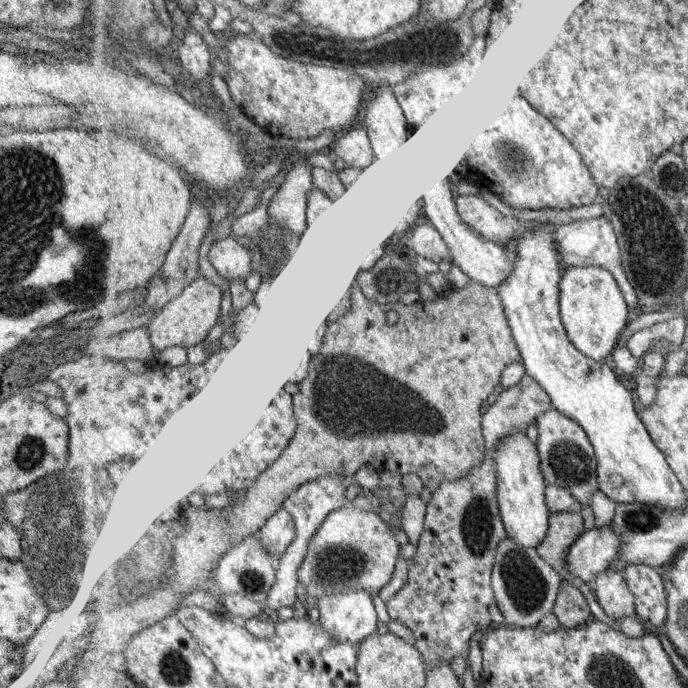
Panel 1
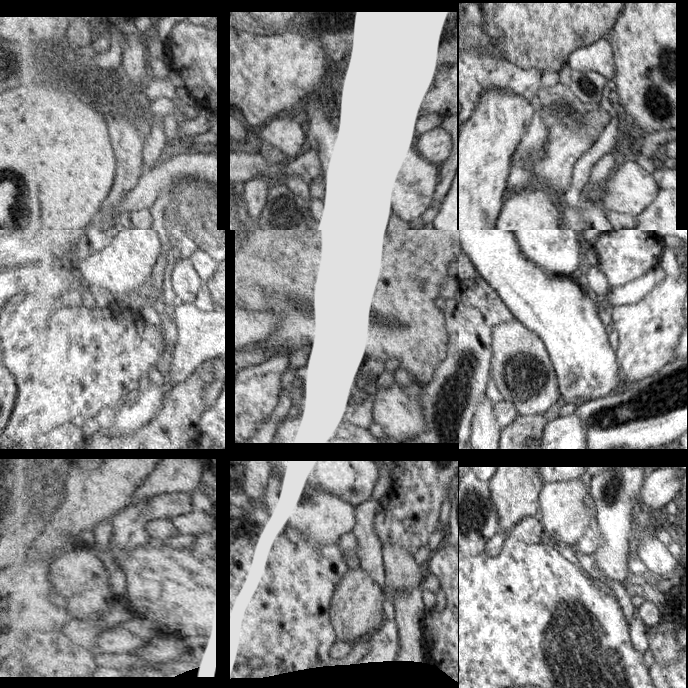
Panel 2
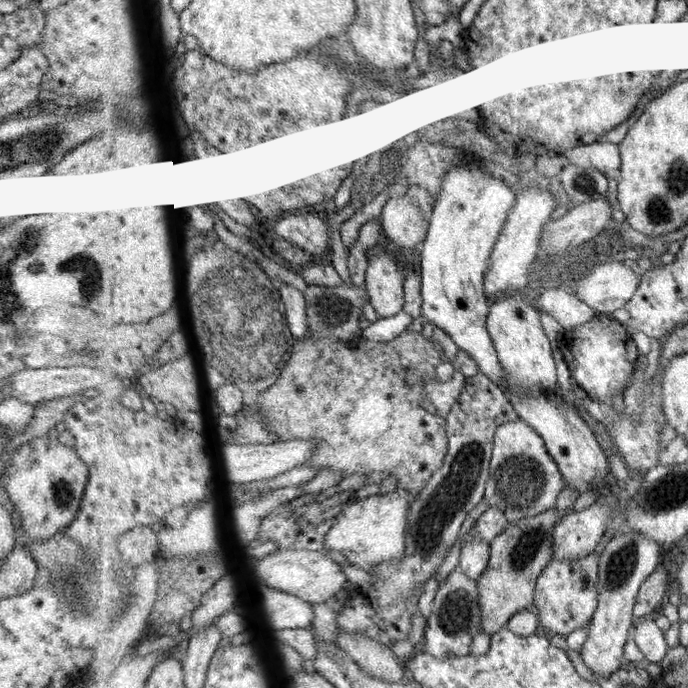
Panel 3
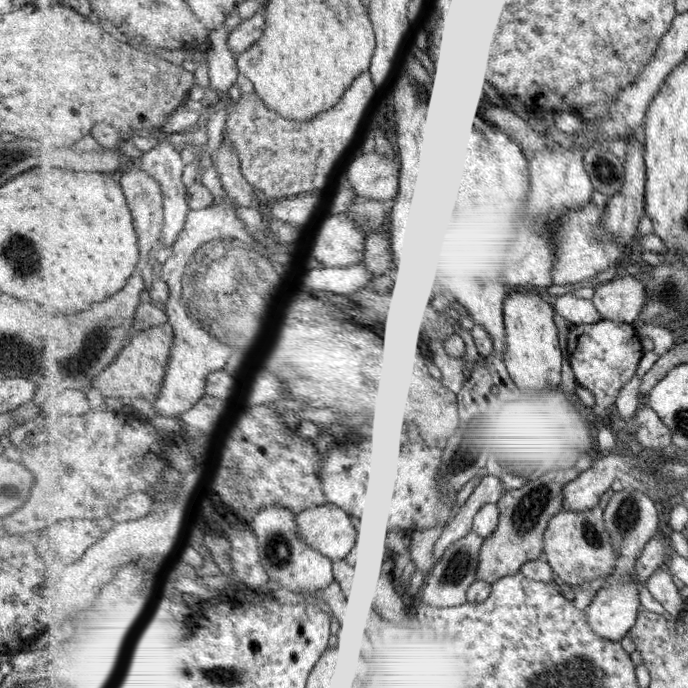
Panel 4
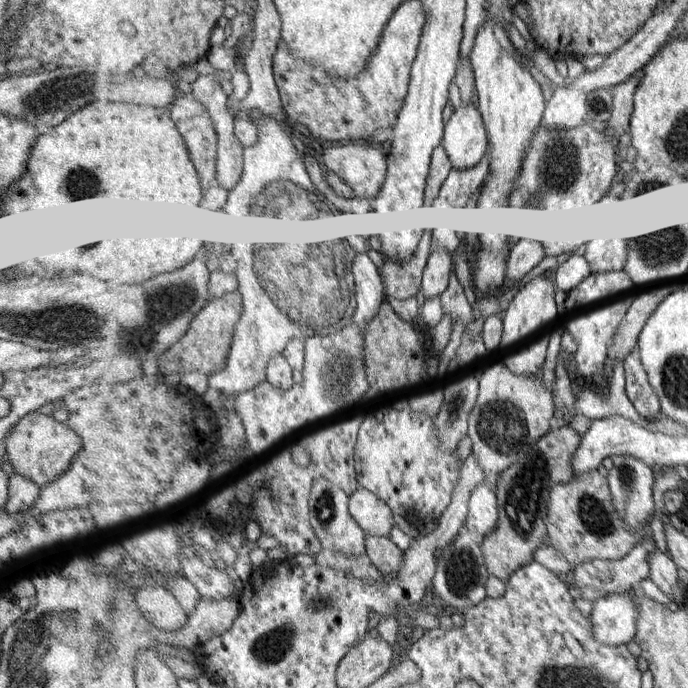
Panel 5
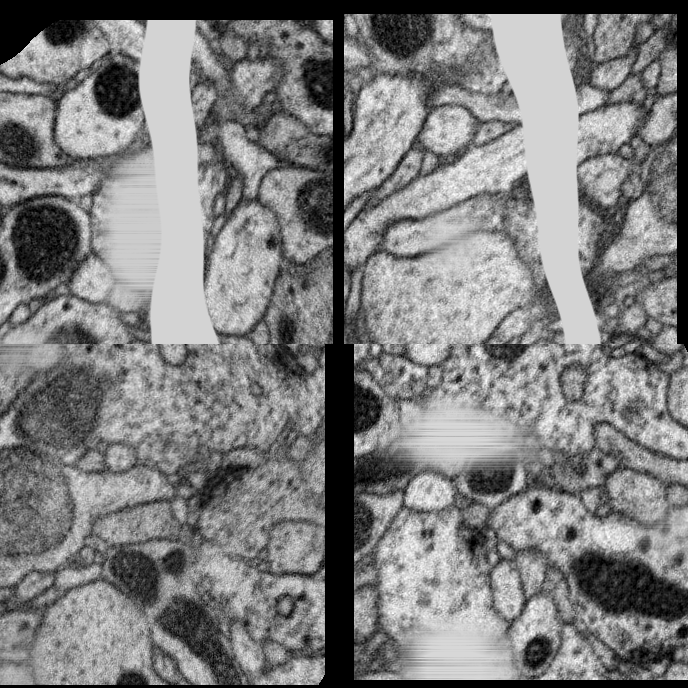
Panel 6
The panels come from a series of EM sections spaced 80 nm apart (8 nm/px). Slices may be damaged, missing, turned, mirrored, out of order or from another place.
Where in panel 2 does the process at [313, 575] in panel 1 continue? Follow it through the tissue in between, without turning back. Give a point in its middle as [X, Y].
[334, 465]

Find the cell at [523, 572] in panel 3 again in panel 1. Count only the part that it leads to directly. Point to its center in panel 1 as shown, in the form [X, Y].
[566, 528]

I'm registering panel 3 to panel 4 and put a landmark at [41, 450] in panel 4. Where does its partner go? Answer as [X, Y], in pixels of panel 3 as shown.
[96, 437]

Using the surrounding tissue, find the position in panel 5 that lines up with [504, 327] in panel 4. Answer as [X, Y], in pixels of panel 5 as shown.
[510, 319]

